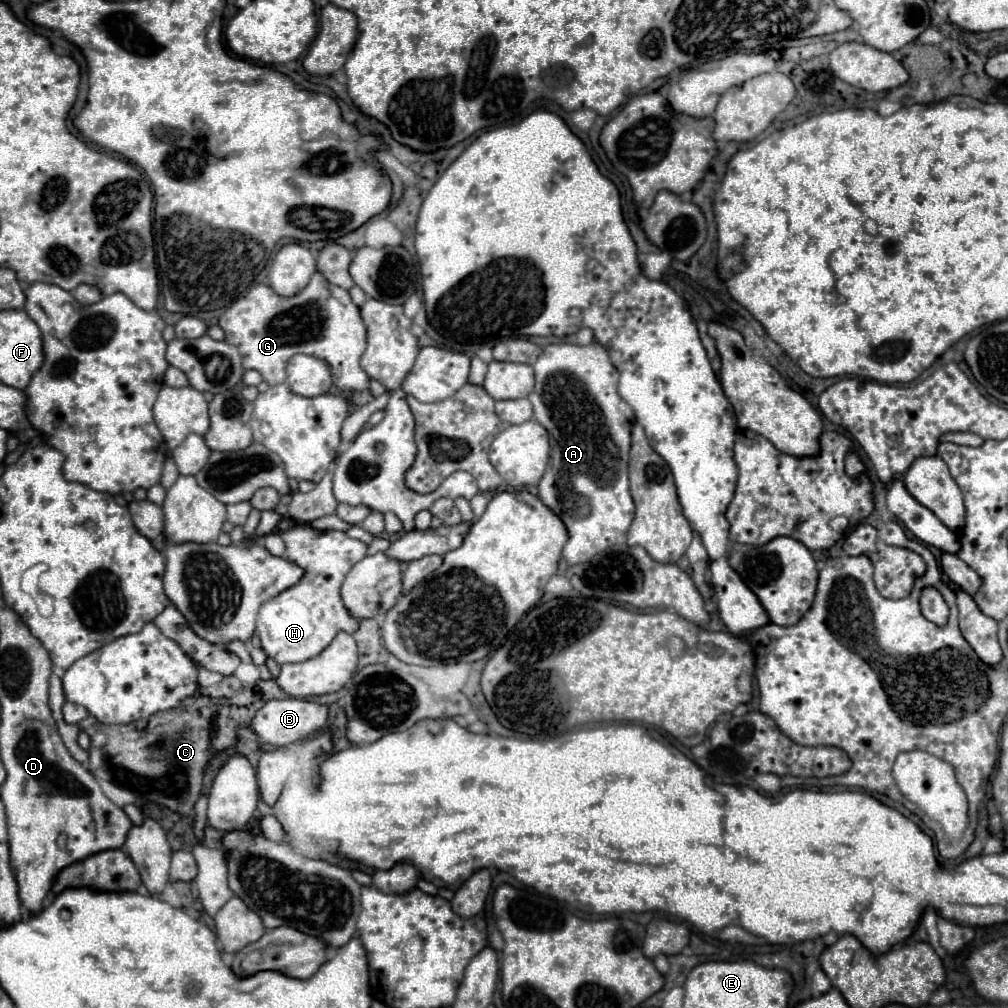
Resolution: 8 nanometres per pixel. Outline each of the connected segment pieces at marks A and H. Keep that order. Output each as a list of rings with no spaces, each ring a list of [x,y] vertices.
[[[570,343],[546,345],[534,363],[534,373],[536,385],[528,399],[534,405],[534,419],[548,431],[552,447],[548,469],[538,483],[538,497],[564,521],[568,541],[562,555],[570,565],[578,565],[624,537],[634,519],[634,501],[628,487],[628,451],[634,413],[616,391],[618,371],[600,343],[588,347]]]
[[[296,521],[294,527],[278,531],[278,535],[284,539],[286,559],[302,567],[304,577],[260,607],[256,633],[262,639],[264,653],[284,665],[312,659],[322,653],[340,631],[354,633],[360,627],[360,621],[344,607],[340,587],[350,567],[366,557],[368,545],[350,539],[344,531],[314,529],[306,521]]]

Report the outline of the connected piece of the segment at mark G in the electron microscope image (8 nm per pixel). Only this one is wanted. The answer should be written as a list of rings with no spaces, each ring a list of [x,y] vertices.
[[[273,255],[264,269],[259,273],[252,285],[245,291],[244,296],[238,297],[234,303],[224,311],[224,315],[220,317],[220,327],[226,333],[226,341],[230,345],[236,345],[240,355],[242,355],[242,365],[244,369],[254,369],[258,371],[264,381],[268,385],[278,385],[286,381],[286,363],[292,355],[296,353],[304,353],[304,355],[312,355],[320,361],[324,361],[334,377],[334,385],[342,391],[366,391],[370,387],[370,377],[366,375],[366,371],[360,367],[360,357],[366,349],[366,327],[364,321],[360,317],[360,309],[358,305],[354,305],[354,301],[350,299],[350,293],[342,287],[330,285],[326,281],[326,277],[322,273],[314,273],[308,287],[304,291],[300,291],[294,297],[280,297],[274,293],[274,289],[270,287],[270,265],[274,261]]]

